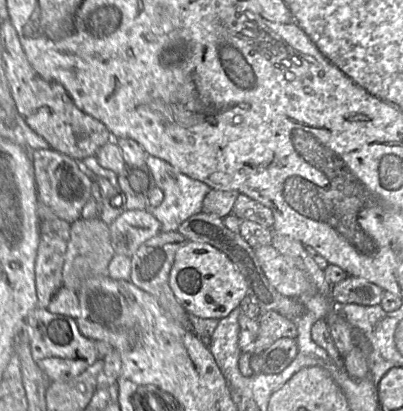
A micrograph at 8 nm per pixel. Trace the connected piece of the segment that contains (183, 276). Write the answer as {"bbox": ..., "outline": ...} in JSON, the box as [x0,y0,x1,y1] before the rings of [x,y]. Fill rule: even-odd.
{"bbox":[169,240,249,319],"outline":[[[190,240],[175,254],[169,285],[188,314],[199,318],[222,319],[238,308],[249,294],[245,277],[226,254],[210,244]]]}

